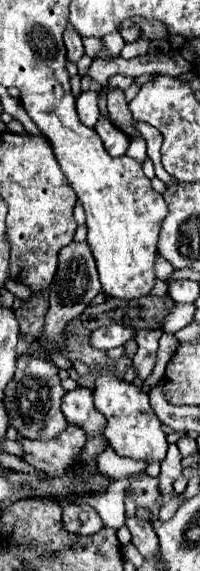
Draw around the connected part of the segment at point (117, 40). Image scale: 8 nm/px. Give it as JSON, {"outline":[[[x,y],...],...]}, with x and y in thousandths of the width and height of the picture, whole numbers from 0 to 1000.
{"outline":[[[555,56],[545,63],[515,67],[515,74],[525,74],[525,95],[535,95],[545,102],[585,98],[585,95],[605,91],[605,84],[625,81],[625,70],[605,67],[595,56]]]}

